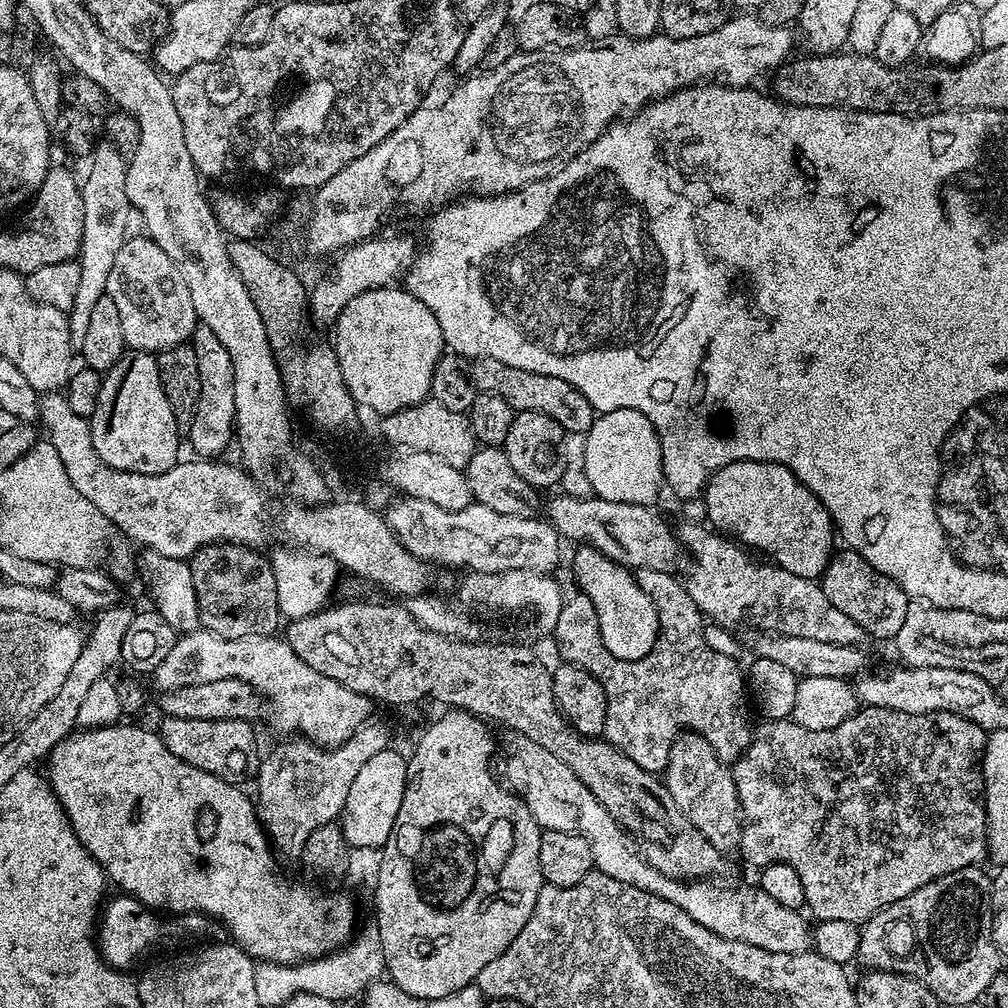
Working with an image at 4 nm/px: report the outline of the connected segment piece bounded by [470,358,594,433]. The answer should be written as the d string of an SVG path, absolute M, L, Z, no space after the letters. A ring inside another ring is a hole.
M475 358L471 361L470 371L477 393L498 395L506 400L515 413L541 412L554 418L554 422L558 422L565 433L588 433L591 429L594 409L577 388L570 386L570 382L562 382L562 378L550 374L534 374L534 370L518 370L518 366L506 366L506 362L498 362L498 358Z

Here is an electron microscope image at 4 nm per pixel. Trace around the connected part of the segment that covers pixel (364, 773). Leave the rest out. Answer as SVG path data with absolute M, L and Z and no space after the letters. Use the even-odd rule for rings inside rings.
M385 750L374 754L374 758L366 762L360 772L360 779L354 782L348 795L348 804L342 813L342 831L353 849L383 849L384 843L394 830L394 818L398 818L398 806L402 806L408 762L403 755L400 757L392 751Z

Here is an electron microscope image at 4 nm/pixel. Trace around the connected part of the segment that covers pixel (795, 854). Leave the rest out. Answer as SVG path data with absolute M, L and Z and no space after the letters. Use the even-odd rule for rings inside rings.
M861 707L850 718L846 718L846 722L842 722L838 726L834 726L830 730L806 730L806 726L796 723L791 718L787 719L769 719L759 729L755 729L752 744L744 752L739 760L735 761L732 766L732 773L735 778L735 786L738 790L741 813L745 820L739 853L743 858L749 860L752 864L757 864L757 869L763 870L767 864L789 864L794 866L794 870L798 870L798 874L802 878L802 890L804 891L804 903L807 911L816 915L817 921L833 920L834 922L850 922L851 924L863 925L865 922L878 915L886 906L890 906L894 902L898 902L902 898L906 898L906 894L914 894L914 890L918 890L922 886L926 886L932 880L942 878L946 874L950 874L954 870L962 870L970 868L981 863L980 859L989 855L988 850L988 811L984 805L984 745L986 743L986 733L984 729L979 728L974 722L970 722L966 718L962 718L958 714L950 714L949 712L931 712L923 716L922 714L902 714L895 712L889 708L870 708ZM828 756L832 756L832 788L828 788Z

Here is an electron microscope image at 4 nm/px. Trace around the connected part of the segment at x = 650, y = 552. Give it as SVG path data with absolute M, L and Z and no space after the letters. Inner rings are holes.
M557 494L548 504L546 519L548 523L554 525L558 535L565 541L576 540L577 545L588 545L599 549L608 558L620 563L623 567L631 570L639 570L642 567L649 567L650 570L659 572L675 573L676 567L680 564L682 557L682 545L679 535L671 528L662 517L656 513L657 509L649 505L632 505L624 501L601 500L593 494L586 498L574 498Z

